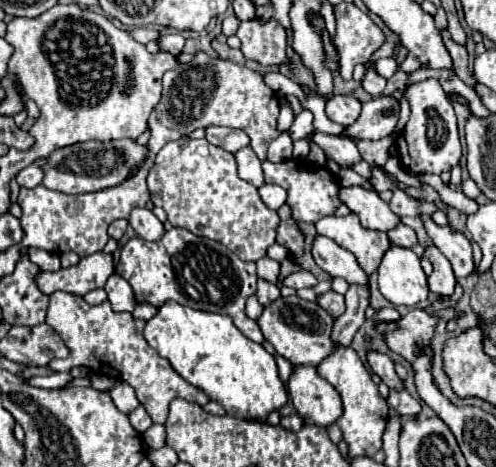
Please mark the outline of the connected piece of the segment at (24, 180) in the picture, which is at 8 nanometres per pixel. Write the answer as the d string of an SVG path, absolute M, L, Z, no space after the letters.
M36 160L34 164L30 164L30 166L26 166L24 170L20 170L18 176L16 176L18 184L20 184L20 186L26 186L26 188L38 186L38 184L42 182L42 170L40 170L40 166L42 166L44 162L46 162L46 160Z

